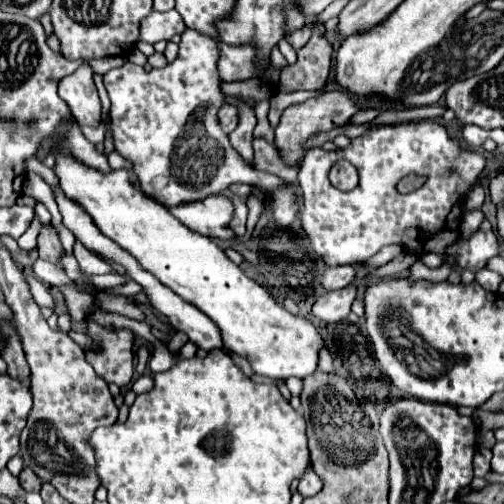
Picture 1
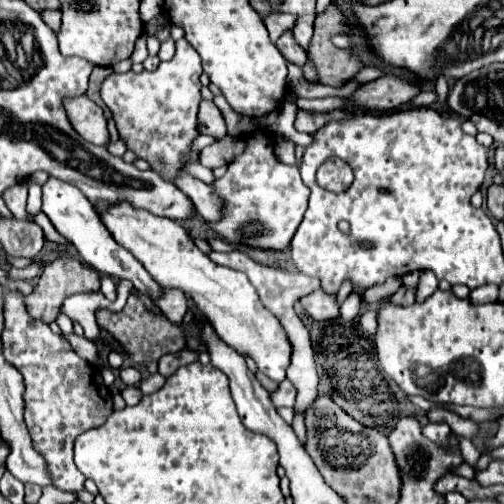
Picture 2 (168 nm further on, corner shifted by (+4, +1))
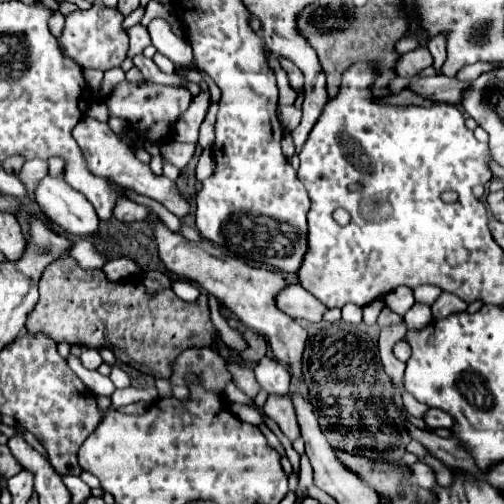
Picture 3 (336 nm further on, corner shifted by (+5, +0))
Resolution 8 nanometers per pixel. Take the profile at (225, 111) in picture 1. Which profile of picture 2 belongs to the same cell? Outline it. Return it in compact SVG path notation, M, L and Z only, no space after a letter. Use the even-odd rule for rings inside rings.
M202 100L200 110L198 110L198 120L200 120L202 134L212 134L214 138L224 138L226 136L224 116L212 100Z

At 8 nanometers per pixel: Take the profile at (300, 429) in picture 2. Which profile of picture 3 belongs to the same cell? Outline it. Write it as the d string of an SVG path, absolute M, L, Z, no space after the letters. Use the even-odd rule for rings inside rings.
M306 454L300 457L300 470L299 470L299 482L298 493L305 495L308 487L313 485L313 469Z

